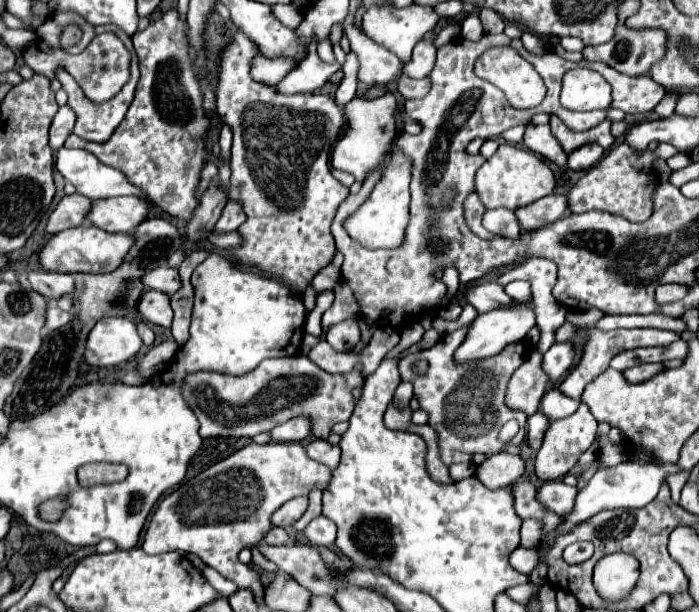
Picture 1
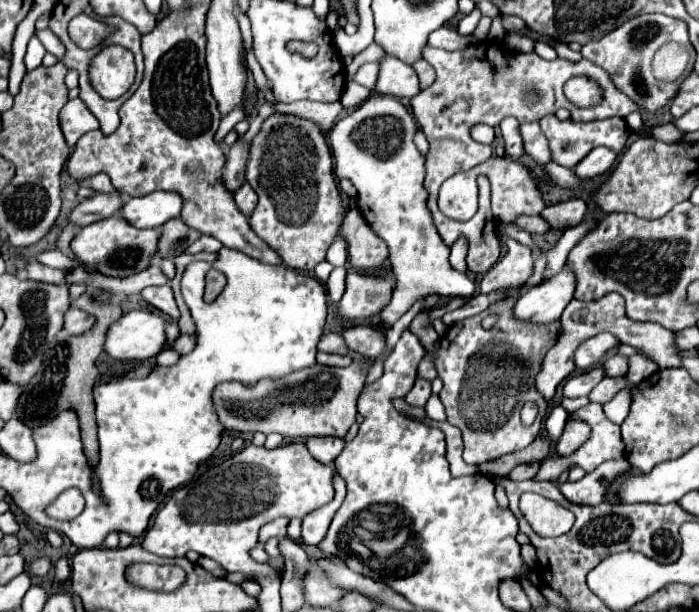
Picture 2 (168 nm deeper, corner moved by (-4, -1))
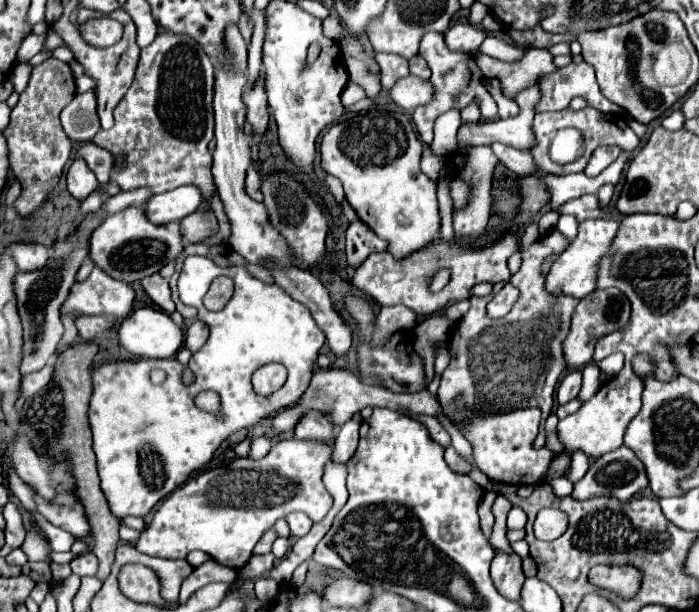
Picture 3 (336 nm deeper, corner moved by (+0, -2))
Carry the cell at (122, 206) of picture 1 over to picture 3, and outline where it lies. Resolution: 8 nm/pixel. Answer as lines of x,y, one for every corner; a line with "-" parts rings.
180,186
176,190
154,194
150,202
144,206
148,218
154,224
168,224
174,220
182,220
184,216
196,212
202,204
204,196
196,186

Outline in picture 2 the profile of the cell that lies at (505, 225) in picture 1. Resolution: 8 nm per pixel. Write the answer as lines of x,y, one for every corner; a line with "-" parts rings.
520,215
516,221
514,221
514,225
518,225
520,229
526,229
528,233
548,233
550,231
550,225
544,221
544,219
540,219
540,217
528,217
528,215

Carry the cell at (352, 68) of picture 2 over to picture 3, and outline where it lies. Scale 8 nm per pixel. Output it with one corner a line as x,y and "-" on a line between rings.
376,54
376,62
380,66
382,72
382,86
386,90
392,88
392,84
398,78
404,78
410,74
408,70
408,60
404,60
402,56
394,56
394,54

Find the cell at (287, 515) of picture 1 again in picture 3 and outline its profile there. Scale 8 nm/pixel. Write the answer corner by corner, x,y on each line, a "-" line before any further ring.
268,530
268,532
260,538
260,542
256,544
254,554
266,554
266,552
270,552
270,548
272,548
272,542
274,542
274,540
276,540
274,530

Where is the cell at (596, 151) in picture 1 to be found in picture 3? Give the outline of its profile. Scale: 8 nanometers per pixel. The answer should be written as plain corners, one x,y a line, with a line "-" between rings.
604,146
604,148
598,148
598,150
592,154
592,158
590,158
590,162
588,162
584,174
586,174
586,176
598,176
604,168
608,168
608,166
618,158
620,152
622,152
620,146

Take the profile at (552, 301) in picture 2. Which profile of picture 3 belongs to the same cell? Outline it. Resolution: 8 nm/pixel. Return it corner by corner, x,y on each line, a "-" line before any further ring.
596,218
596,220
584,220
578,228
578,236
574,242
568,246
568,250
562,252
562,256
552,264
546,288
552,294
566,294
574,298
584,298
596,290
596,280
598,280
598,264
608,254
608,248
612,246
612,240
616,238
616,232
620,228
618,220
610,218

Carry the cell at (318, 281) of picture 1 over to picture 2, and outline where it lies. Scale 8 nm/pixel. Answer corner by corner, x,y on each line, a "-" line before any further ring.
338,235
334,245
328,249
328,255
326,255
326,261
332,263
334,267
344,267
346,265
346,259
348,259
348,253
346,253
346,243
344,239

